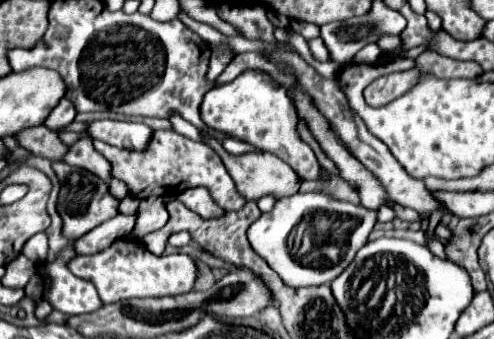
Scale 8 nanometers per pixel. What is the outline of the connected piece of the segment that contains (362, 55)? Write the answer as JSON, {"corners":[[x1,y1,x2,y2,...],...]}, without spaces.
{"corners":[[368,44,354,56,354,60,358,60,358,62,376,62,378,54,380,54,378,44]]}

